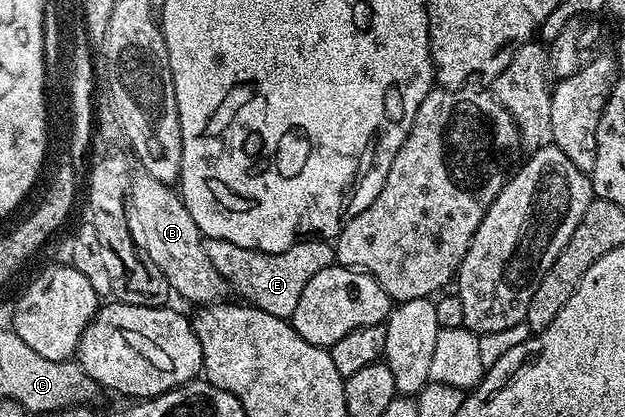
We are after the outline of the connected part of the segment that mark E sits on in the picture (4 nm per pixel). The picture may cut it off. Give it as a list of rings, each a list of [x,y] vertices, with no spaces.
[[[220,239],[207,240],[205,247],[212,267],[220,271],[231,290],[235,294],[238,292],[245,304],[255,305],[260,311],[285,319],[293,318],[296,303],[300,303],[300,294],[304,292],[304,287],[308,287],[308,279],[336,261],[335,246],[326,239],[302,239],[279,253],[236,247],[236,243]]]

